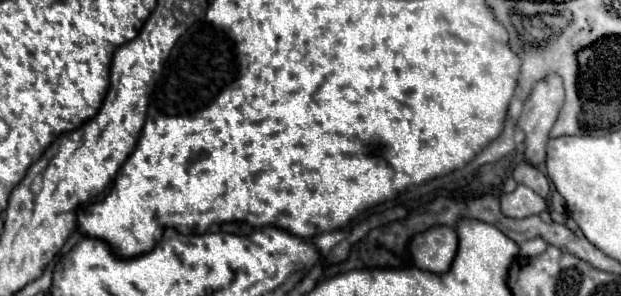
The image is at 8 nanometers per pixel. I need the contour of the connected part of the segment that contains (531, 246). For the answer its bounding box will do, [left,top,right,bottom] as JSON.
[520,236,548,256]

